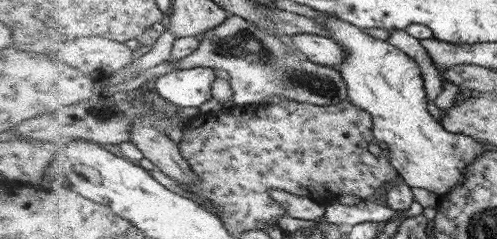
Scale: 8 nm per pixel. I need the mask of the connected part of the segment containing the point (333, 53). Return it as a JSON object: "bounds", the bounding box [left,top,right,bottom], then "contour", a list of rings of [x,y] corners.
{"bounds":[289,34,347,69],"contour":[[[301,34],[289,37],[289,42],[309,61],[338,69],[347,57],[345,50],[330,37]]]}

